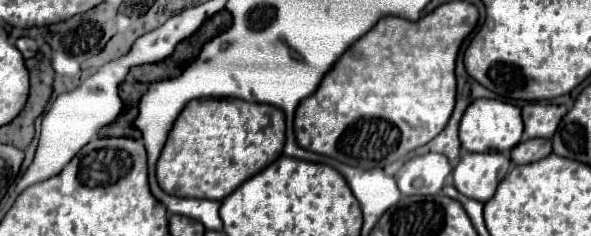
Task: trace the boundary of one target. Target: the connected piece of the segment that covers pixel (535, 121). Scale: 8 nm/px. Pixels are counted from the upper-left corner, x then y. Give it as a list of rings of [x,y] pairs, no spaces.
[[[526,104],[522,108],[524,138],[552,138],[564,114],[564,104]]]

